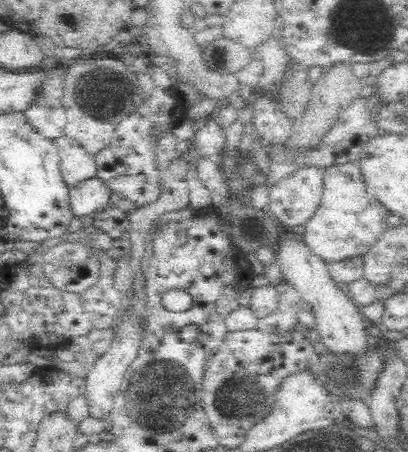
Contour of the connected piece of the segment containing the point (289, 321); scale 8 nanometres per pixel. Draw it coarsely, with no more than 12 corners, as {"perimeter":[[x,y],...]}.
{"perimeter":[[282,281],[273,286],[277,309],[258,319],[264,334],[297,327],[301,295]]}

